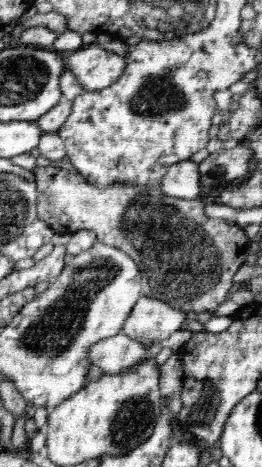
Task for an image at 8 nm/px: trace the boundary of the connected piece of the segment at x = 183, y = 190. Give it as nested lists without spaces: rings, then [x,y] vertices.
[[[191,159],[169,167],[159,186],[169,198],[193,200],[203,195],[198,164]]]

